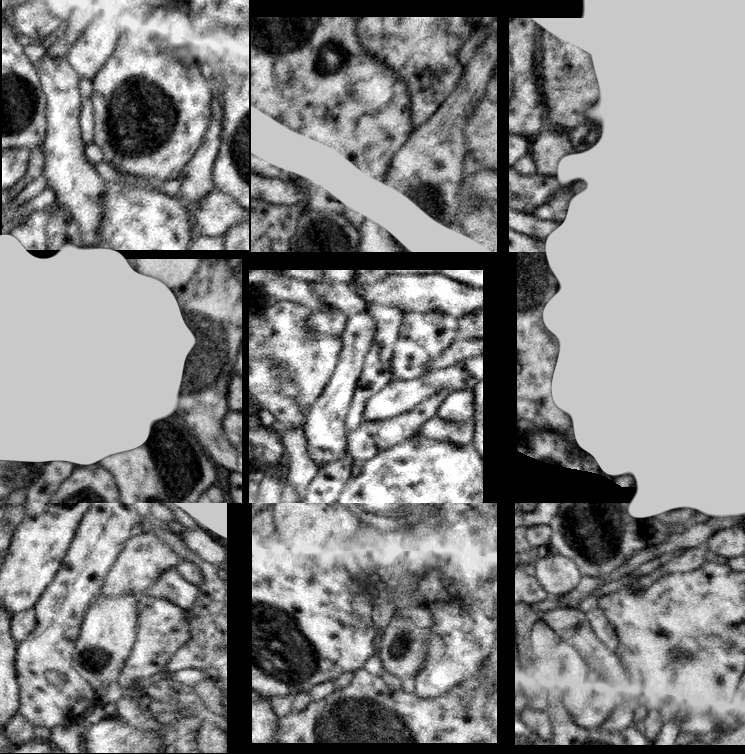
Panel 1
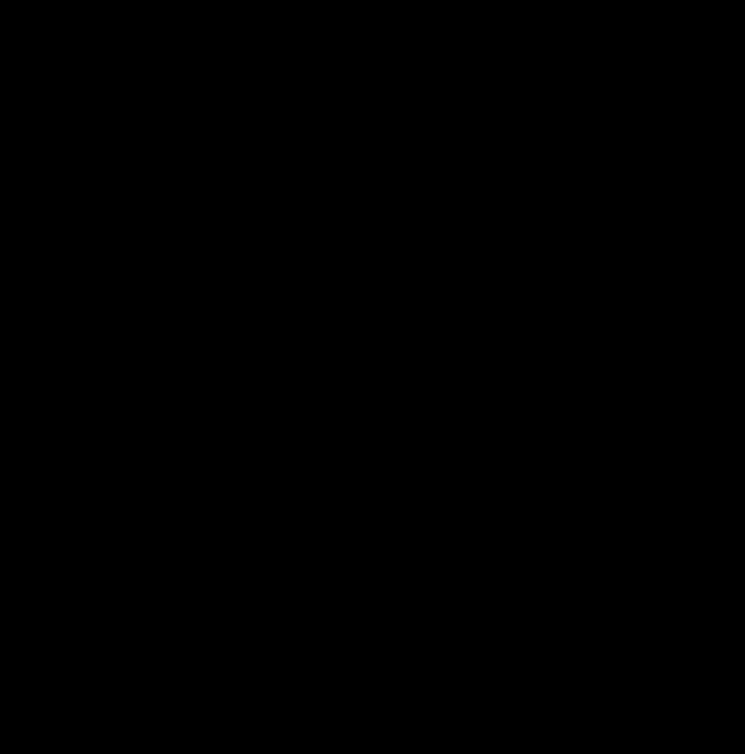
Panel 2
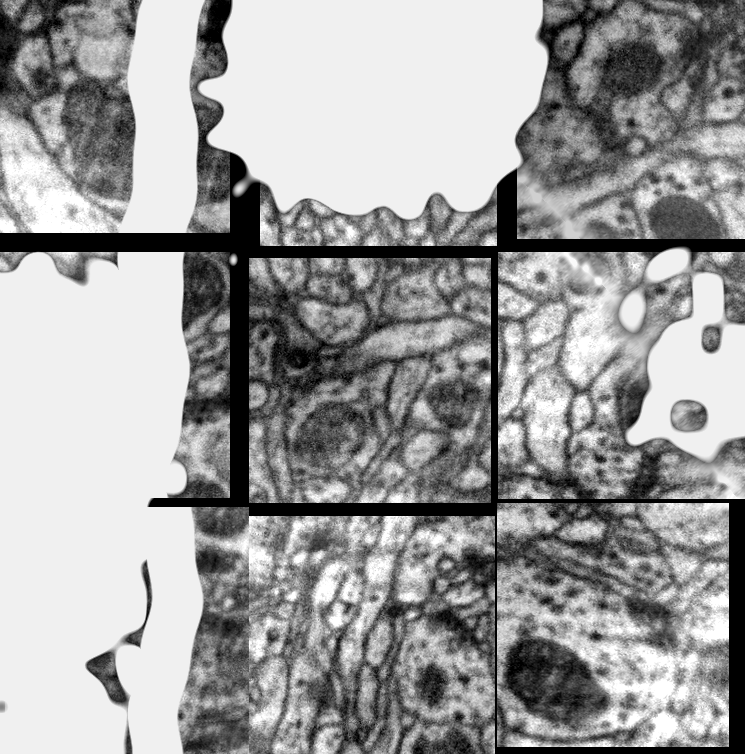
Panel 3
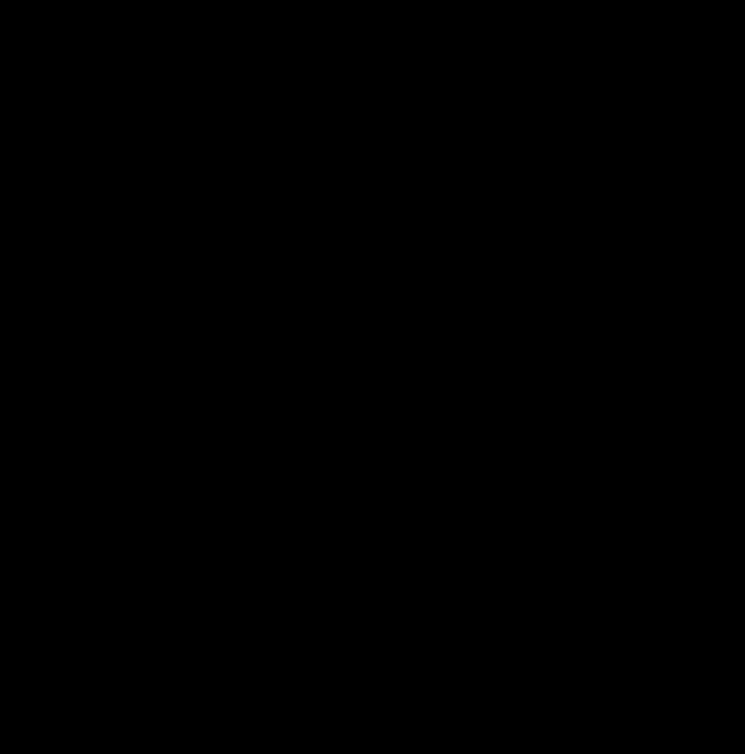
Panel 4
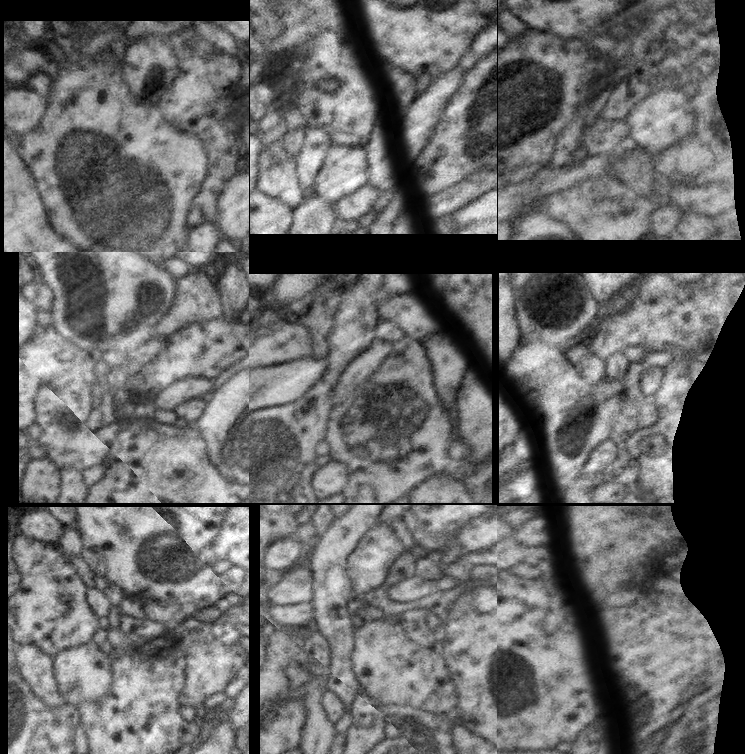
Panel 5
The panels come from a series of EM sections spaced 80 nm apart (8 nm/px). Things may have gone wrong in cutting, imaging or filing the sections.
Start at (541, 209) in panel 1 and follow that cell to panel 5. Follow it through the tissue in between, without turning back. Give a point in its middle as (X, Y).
(267, 222)

